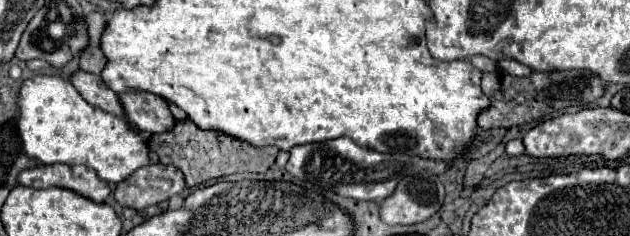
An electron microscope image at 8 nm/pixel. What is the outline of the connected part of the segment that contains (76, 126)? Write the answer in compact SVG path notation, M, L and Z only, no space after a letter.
M34 76L20 88L18 134L26 156L42 164L82 164L106 182L122 182L134 170L150 164L148 148L124 118L116 118L90 106L68 80L58 76Z

